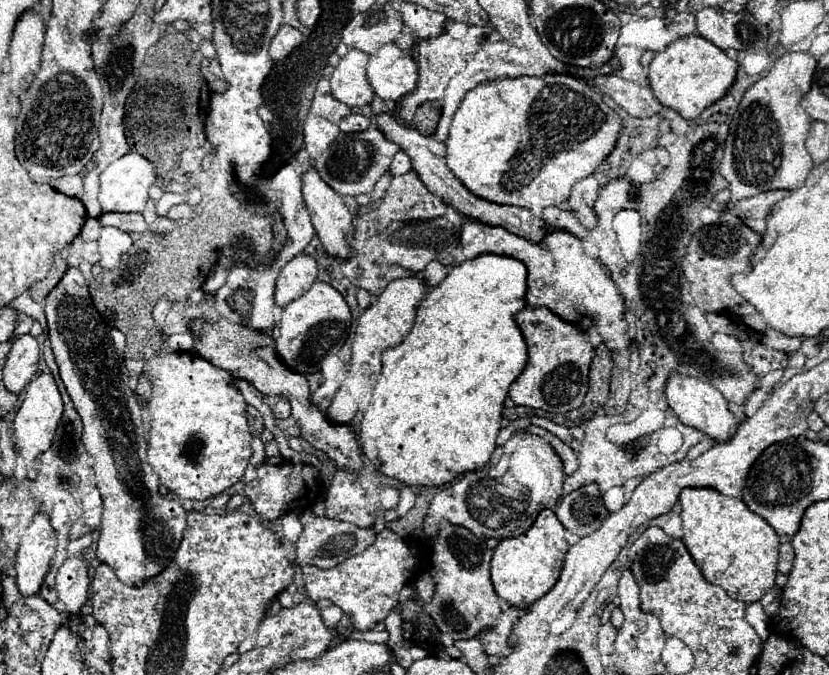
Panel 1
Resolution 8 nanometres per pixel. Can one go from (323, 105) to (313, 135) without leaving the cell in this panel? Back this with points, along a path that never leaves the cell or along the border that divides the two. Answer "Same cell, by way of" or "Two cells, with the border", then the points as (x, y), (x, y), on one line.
Two cells, with the border (310, 112), (312, 112), (314, 115), (324, 117), (324, 119), (328, 119), (328, 121), (331, 121), (332, 123), (338, 124)

